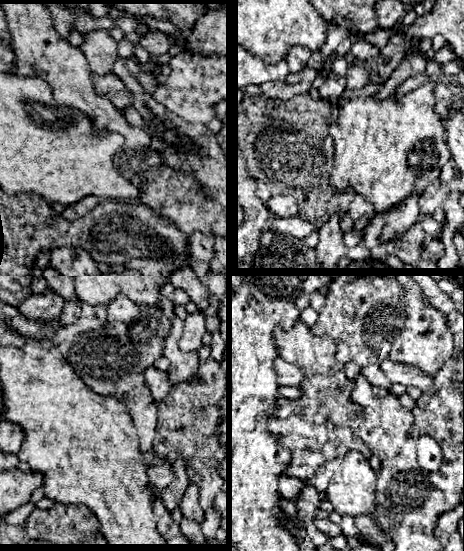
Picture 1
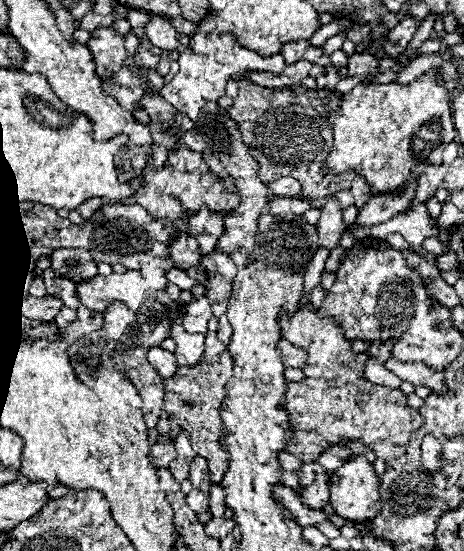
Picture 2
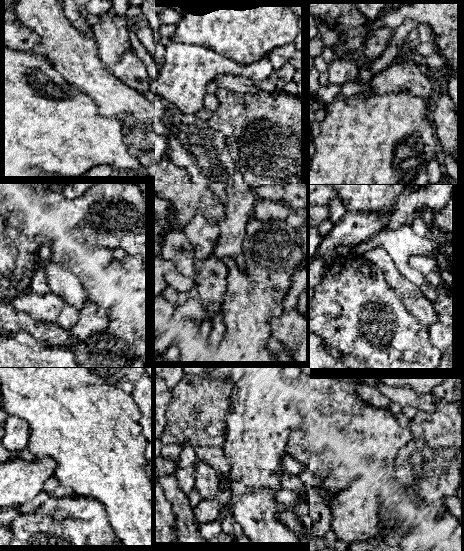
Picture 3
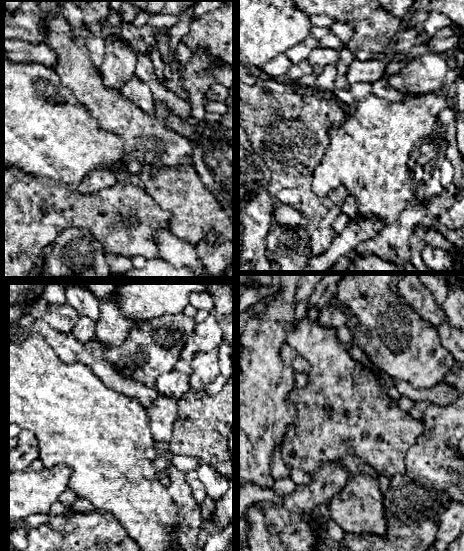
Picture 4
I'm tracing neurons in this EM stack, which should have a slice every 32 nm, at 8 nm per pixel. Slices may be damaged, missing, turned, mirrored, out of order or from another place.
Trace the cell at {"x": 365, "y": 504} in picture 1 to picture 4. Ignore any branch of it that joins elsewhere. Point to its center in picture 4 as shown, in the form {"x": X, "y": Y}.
{"x": 360, "y": 510}

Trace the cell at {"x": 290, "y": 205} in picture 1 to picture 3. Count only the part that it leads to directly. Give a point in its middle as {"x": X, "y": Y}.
{"x": 273, "y": 192}

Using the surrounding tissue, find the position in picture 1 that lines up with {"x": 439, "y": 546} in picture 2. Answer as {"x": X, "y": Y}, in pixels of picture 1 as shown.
{"x": 437, "y": 542}

